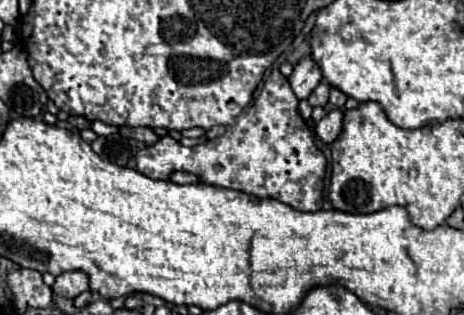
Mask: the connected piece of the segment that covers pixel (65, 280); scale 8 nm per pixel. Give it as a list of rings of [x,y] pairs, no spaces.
[[[66,271],[56,277],[56,283],[52,285],[52,289],[56,295],[74,299],[88,289],[88,275],[82,271]]]

